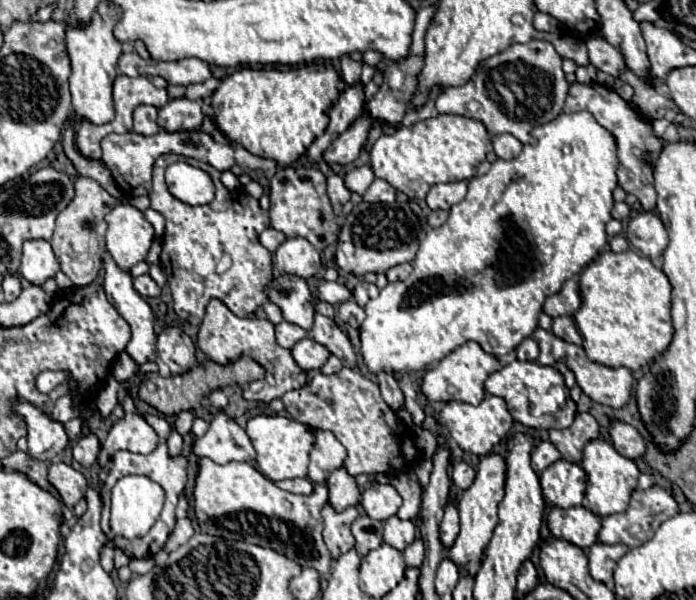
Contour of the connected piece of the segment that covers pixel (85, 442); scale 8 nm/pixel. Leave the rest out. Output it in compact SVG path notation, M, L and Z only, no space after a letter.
M84 434L76 444L74 444L74 460L86 468L90 468L100 452L100 442L94 434Z

